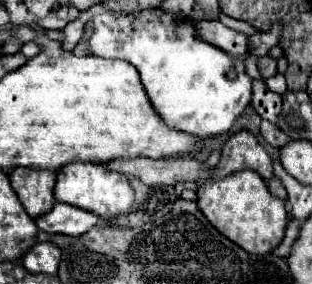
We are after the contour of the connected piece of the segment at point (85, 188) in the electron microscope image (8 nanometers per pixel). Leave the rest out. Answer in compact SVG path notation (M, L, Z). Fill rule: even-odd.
M70 161L60 171L56 171L56 185L54 185L56 201L82 207L86 211L96 213L98 217L110 221L122 213L132 209L134 191L122 173L110 171L106 165L90 163L90 161Z

